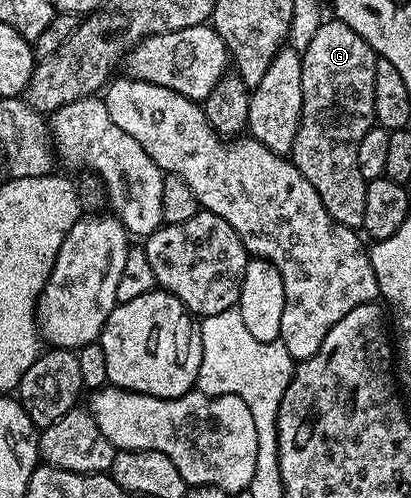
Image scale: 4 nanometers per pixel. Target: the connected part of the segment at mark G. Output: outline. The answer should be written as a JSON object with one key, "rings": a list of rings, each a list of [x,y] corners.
{"rings":[[[327,18],[316,31],[302,57],[302,112],[296,141],[289,158],[316,189],[324,209],[340,225],[361,229],[364,225],[364,193],[367,179],[360,177],[356,152],[368,129],[375,126],[374,82],[378,56],[348,25]]]}

